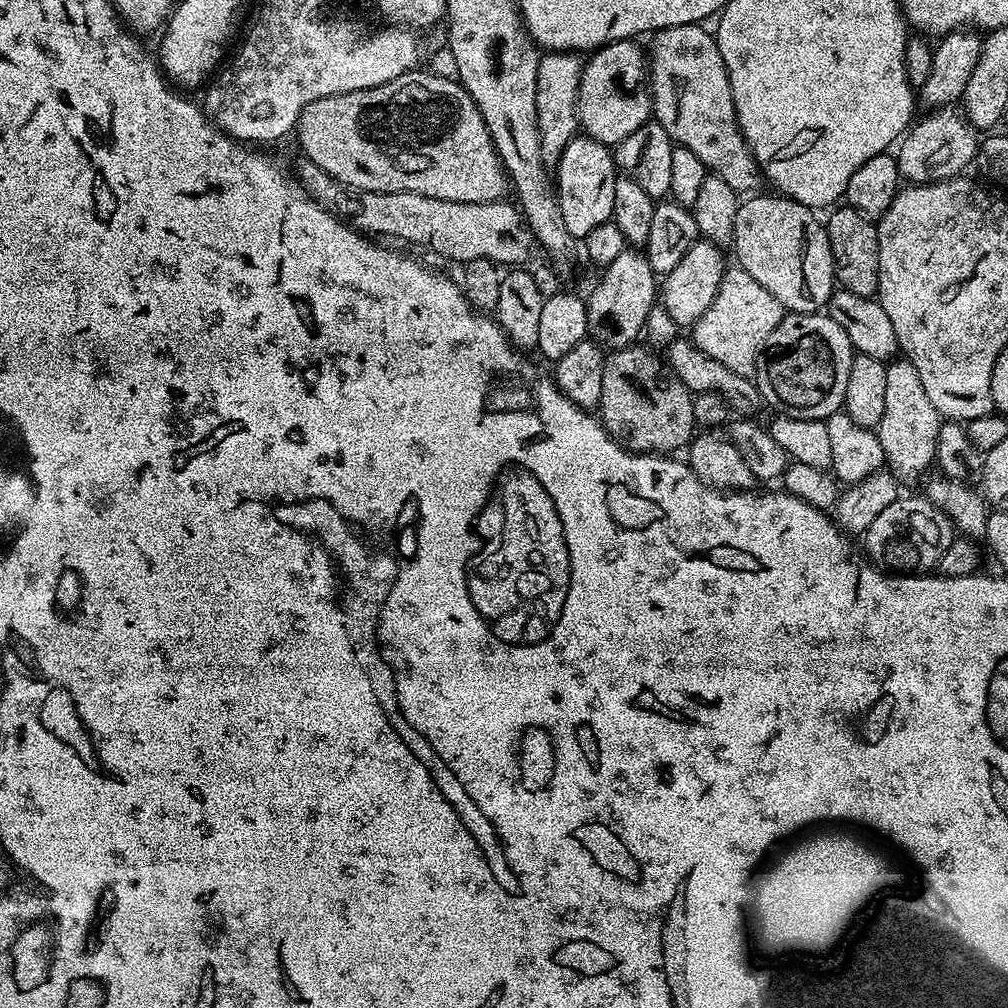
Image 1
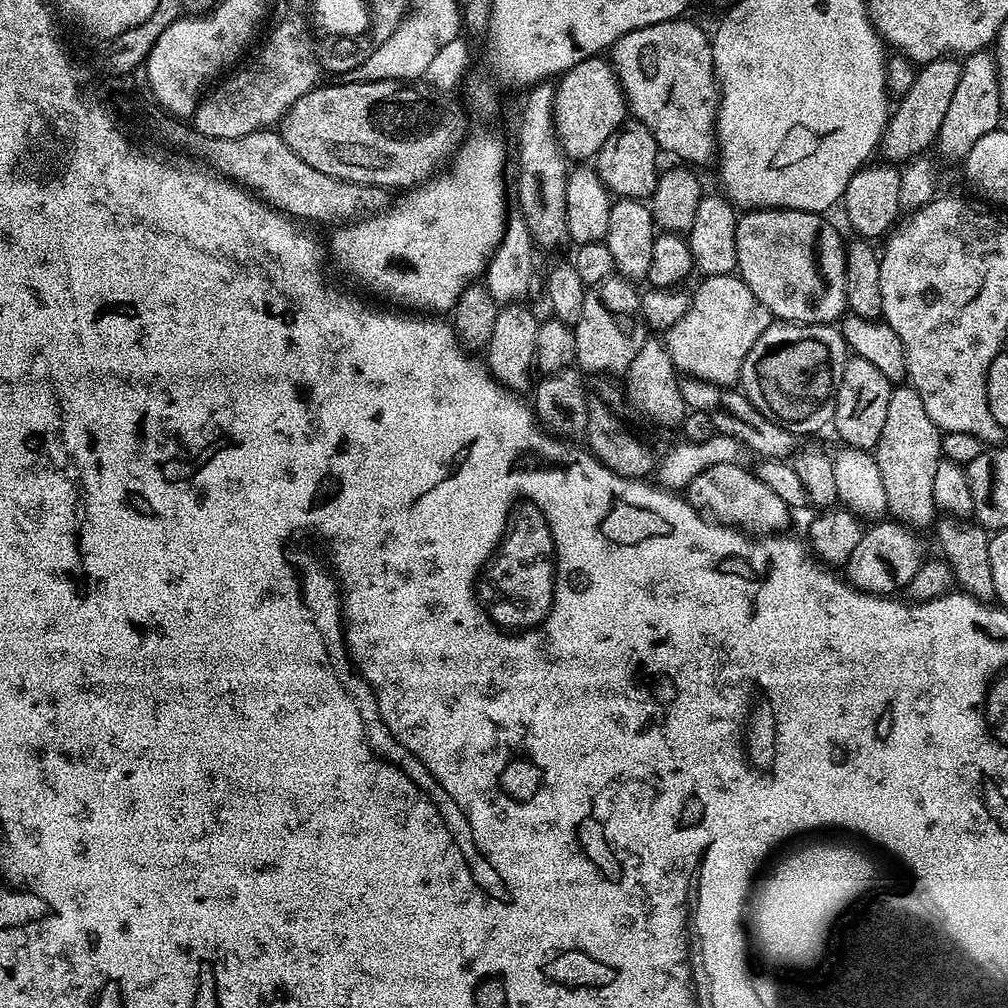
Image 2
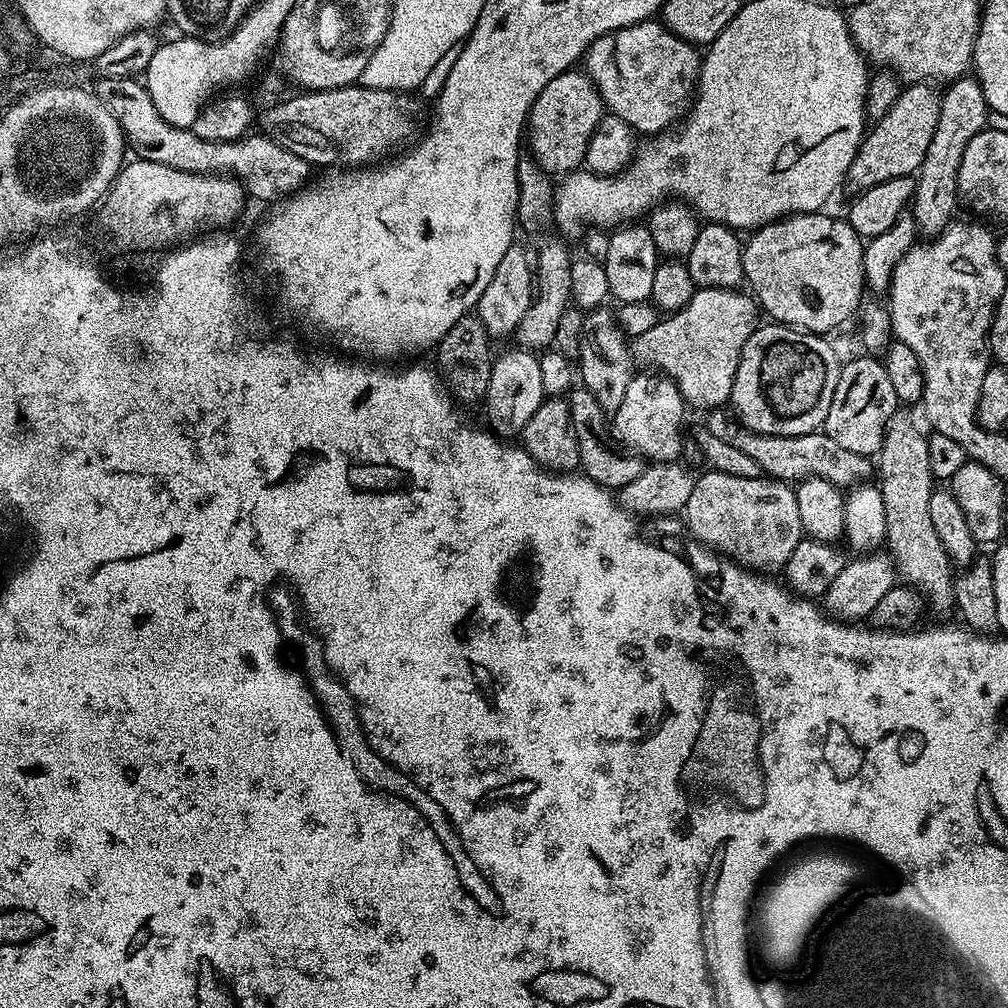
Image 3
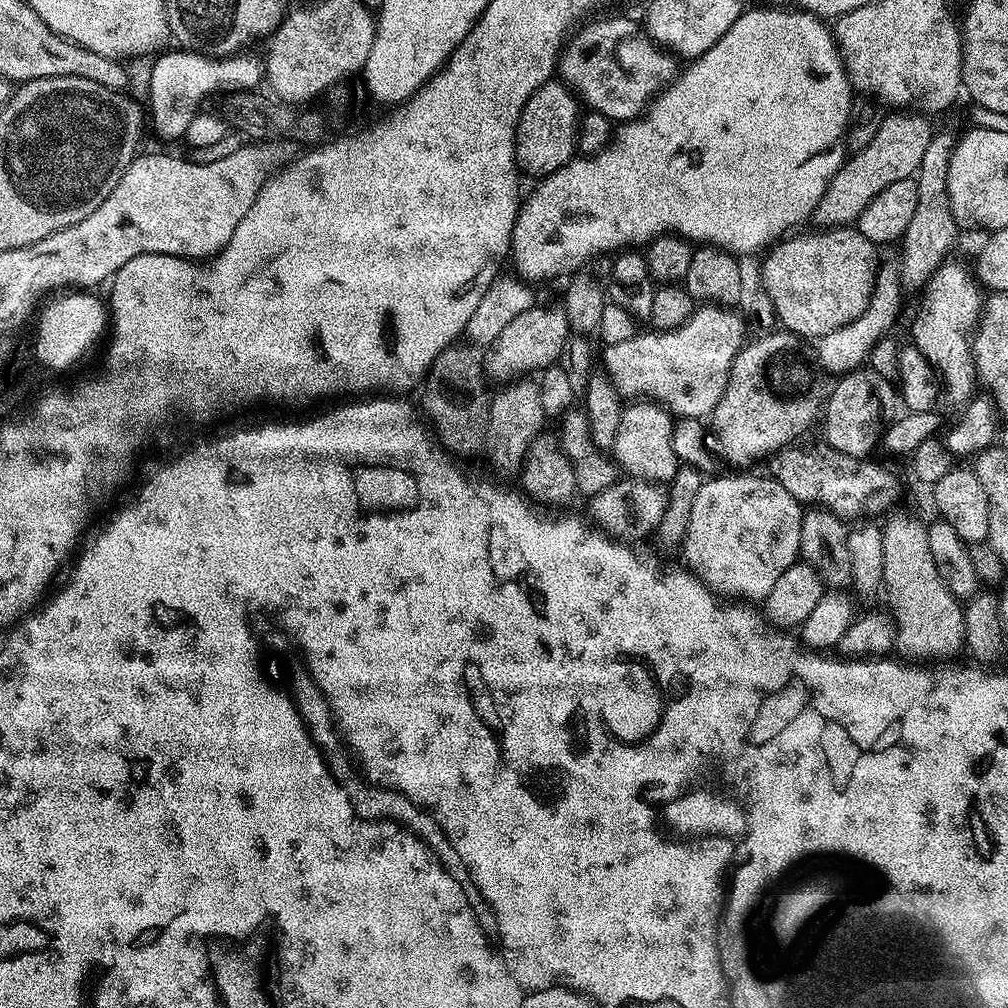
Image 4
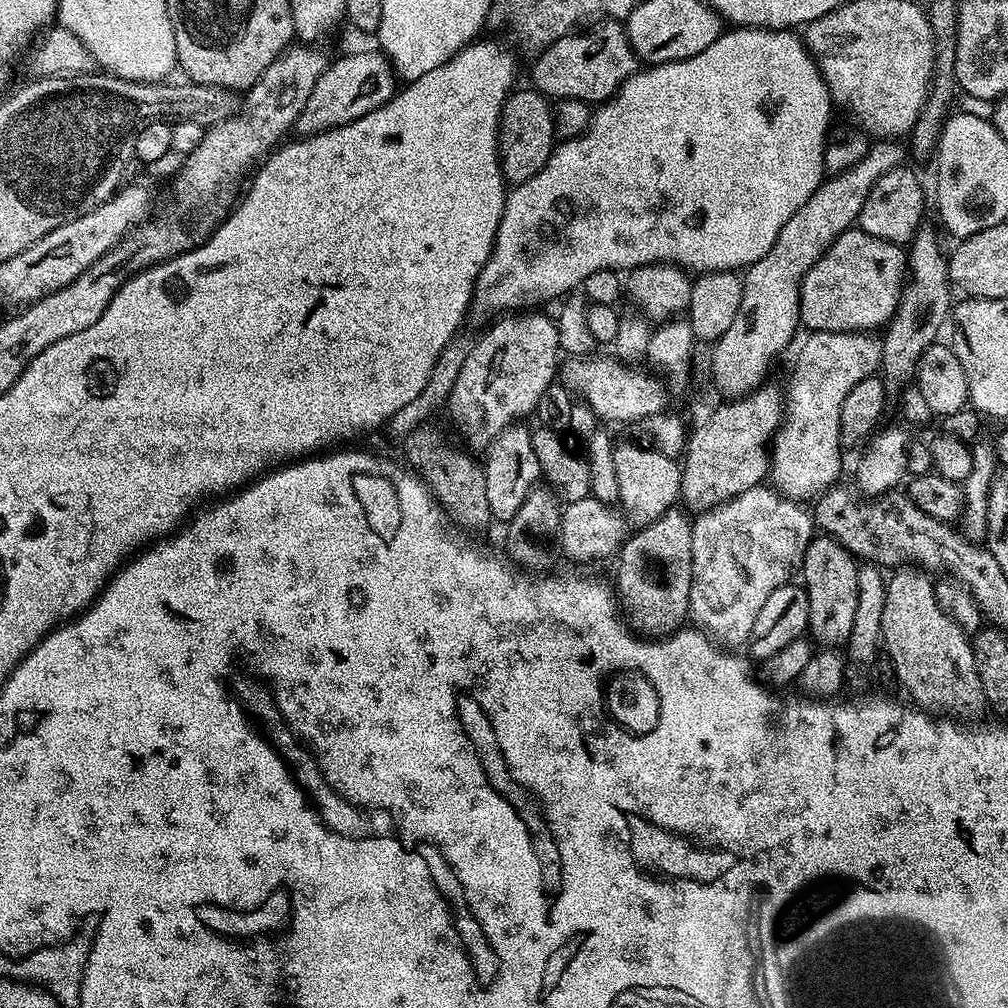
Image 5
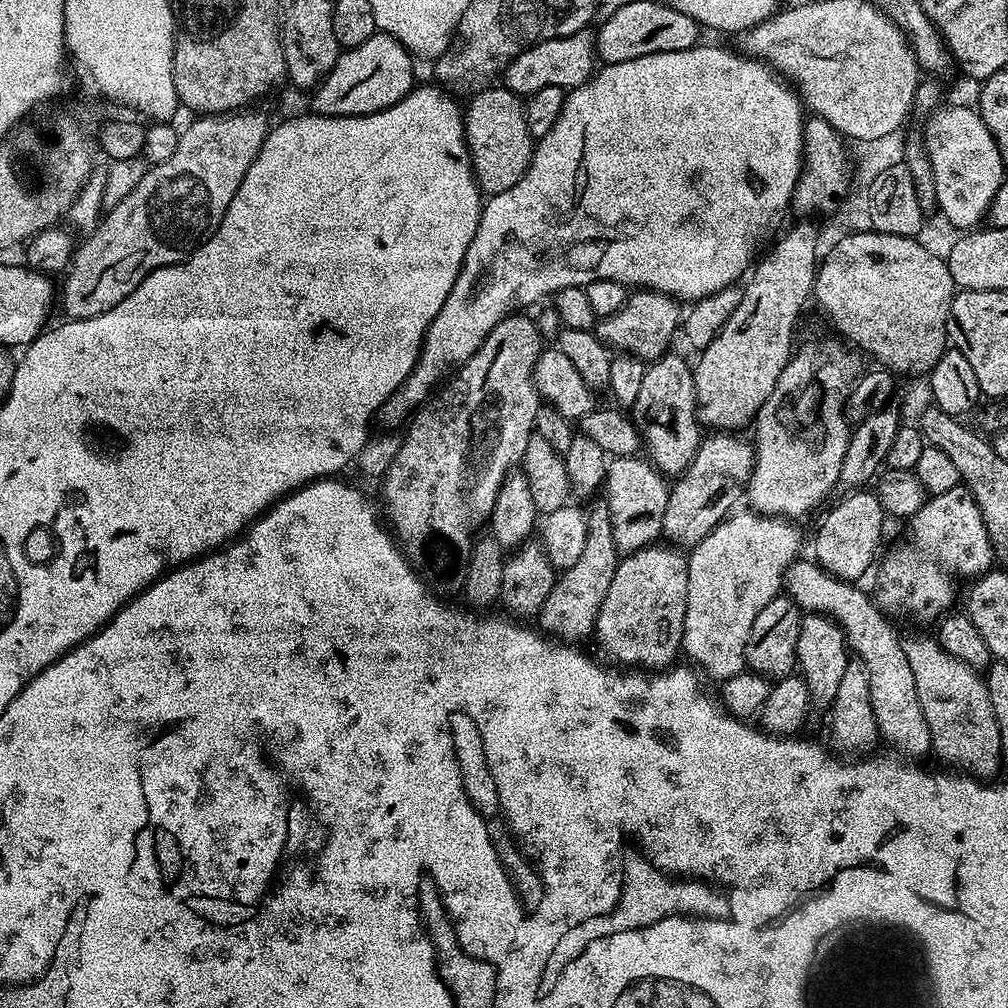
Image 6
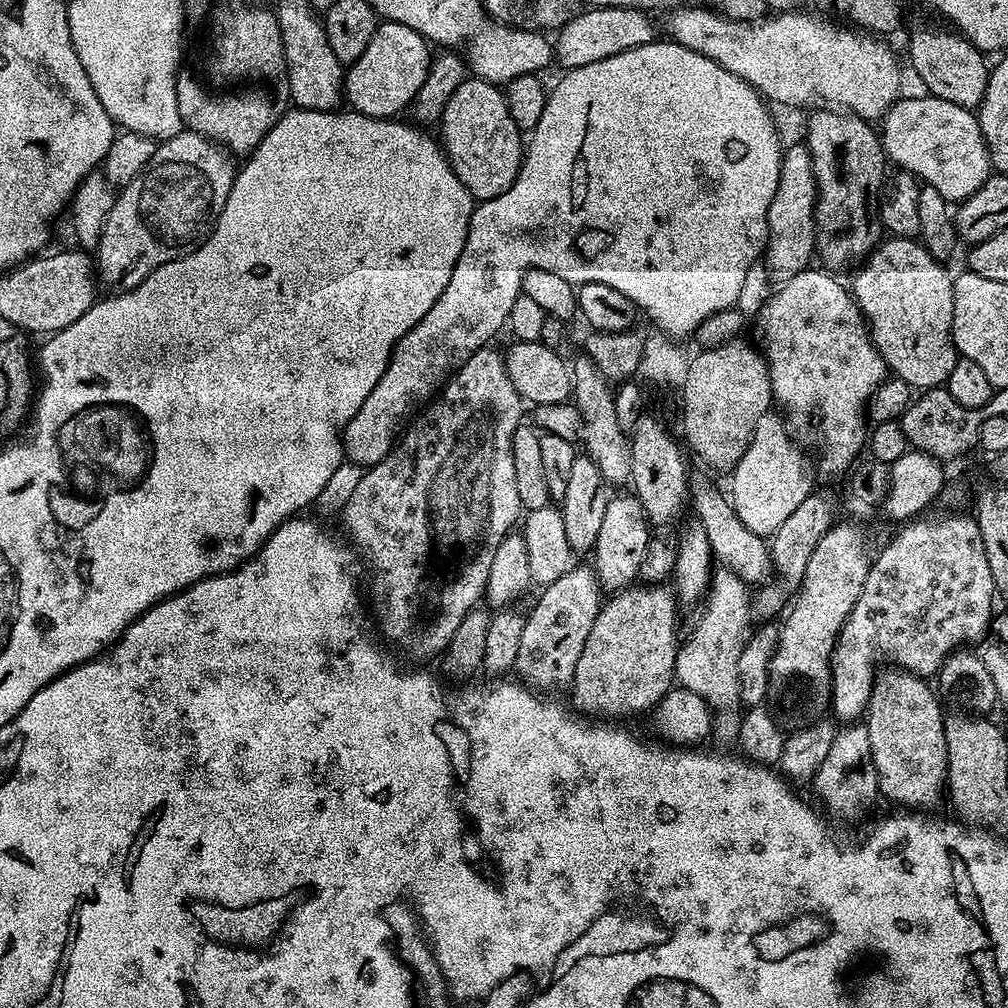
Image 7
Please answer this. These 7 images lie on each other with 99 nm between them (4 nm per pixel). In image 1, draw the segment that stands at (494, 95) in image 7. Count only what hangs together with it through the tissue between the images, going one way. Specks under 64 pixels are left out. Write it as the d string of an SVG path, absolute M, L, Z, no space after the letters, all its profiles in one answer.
M635 39L616 40L595 49L584 60L582 78L578 86L576 119L583 135L609 146L622 143L634 130L649 123L652 94L646 79L646 52Z

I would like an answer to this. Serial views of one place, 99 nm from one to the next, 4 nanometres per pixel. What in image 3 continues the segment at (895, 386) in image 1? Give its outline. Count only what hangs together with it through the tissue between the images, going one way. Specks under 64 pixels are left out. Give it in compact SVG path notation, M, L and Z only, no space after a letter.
M897 410L885 428L884 440L878 453L878 487L882 494L882 502L886 505L886 551L896 563L899 579L905 585L916 589L924 596L927 607L936 612L953 611L956 599L952 589L954 565L948 559L938 533L934 530L934 521L930 518L930 494L934 490L932 471L930 470L930 450L926 448L927 435L903 411Z

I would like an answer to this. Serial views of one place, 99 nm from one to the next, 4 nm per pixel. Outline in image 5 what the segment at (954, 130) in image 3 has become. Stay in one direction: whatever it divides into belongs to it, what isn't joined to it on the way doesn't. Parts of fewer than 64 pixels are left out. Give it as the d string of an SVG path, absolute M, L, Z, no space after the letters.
M922 226L917 230L907 249L908 267L904 288L900 291L900 302L882 336L880 372L884 387L892 394L899 393L900 389L909 387L913 383L918 362L924 351L931 344L937 343L939 336L936 335L939 334L944 319L947 316L949 319L950 305L953 303L952 296L948 293L950 281L946 248L944 252L935 230L928 227Z

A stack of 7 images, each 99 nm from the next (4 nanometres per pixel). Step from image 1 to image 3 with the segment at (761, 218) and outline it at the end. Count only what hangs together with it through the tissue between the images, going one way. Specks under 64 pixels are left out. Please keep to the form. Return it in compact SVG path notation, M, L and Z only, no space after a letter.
M819 211L786 216L755 229L749 235L752 237L743 241L744 279L757 305L763 311L765 308L775 323L817 334L828 334L831 328L846 323L851 316L853 319L866 296L862 237L849 226L847 219L835 220L824 215L823 211Z

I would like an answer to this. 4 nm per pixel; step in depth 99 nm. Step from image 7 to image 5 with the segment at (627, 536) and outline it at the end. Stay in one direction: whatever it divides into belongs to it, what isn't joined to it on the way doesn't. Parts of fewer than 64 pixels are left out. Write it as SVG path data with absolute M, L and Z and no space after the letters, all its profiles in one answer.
M622 444L615 447L614 467L617 469L619 505L631 523L645 526L656 521L677 503L681 488L681 465L650 446Z

